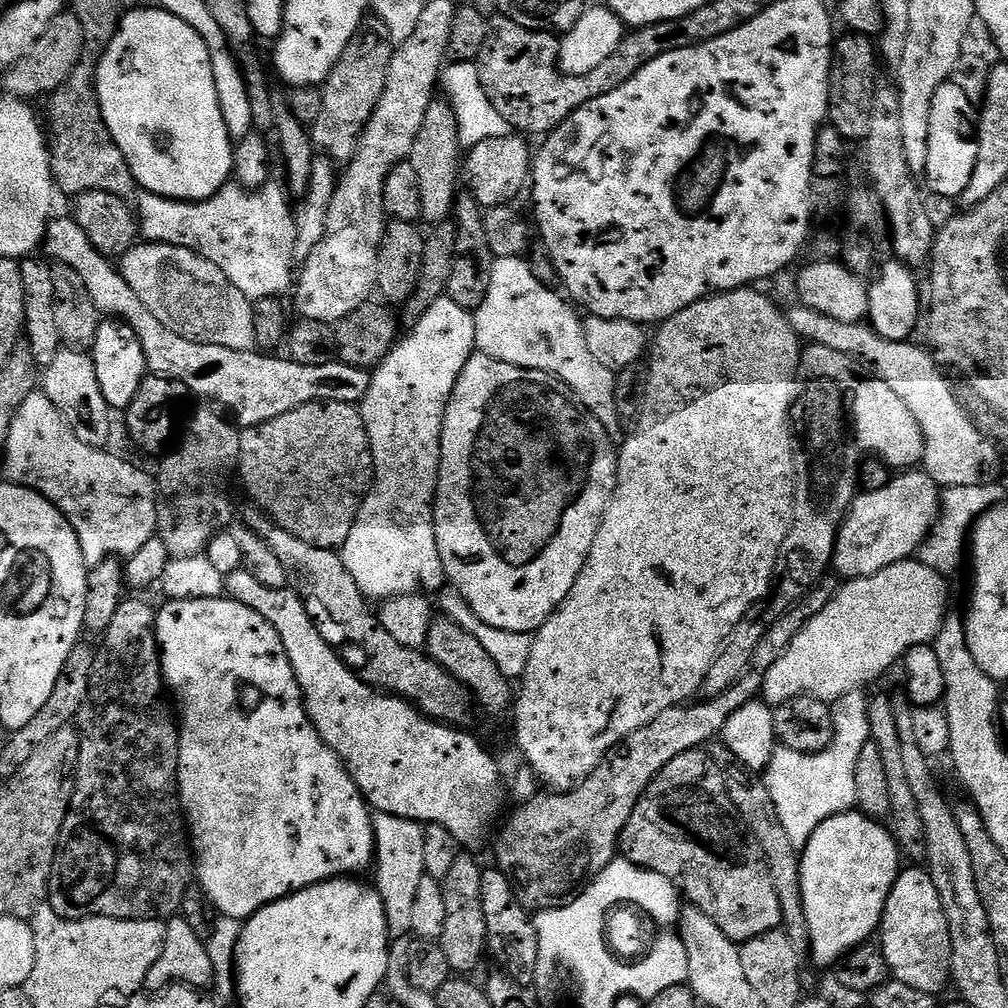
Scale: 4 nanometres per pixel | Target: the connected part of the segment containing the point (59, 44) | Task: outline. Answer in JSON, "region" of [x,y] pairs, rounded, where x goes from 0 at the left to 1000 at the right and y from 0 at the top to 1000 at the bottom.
{"region":[[[64,10],[57,13],[48,24],[42,38],[34,44],[30,54],[20,59],[12,67],[5,70],[3,90],[10,95],[23,99],[35,99],[38,95],[51,94],[67,79],[82,55],[83,33],[72,13]]]}

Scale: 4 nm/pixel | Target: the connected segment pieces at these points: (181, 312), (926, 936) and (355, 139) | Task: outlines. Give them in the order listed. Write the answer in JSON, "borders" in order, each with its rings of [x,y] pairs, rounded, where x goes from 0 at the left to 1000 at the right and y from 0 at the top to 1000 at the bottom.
{"borders":[[[[136,240],[131,247],[123,251],[117,258],[117,269],[123,273],[129,288],[141,296],[141,304],[161,319],[173,331],[197,341],[211,341],[224,343],[228,347],[247,348],[254,341],[254,328],[250,311],[251,299],[246,298],[236,287],[204,256],[188,246],[175,246],[172,242],[153,242],[150,240]]],[[[913,859],[898,860],[893,870],[883,883],[883,891],[879,891],[877,909],[871,922],[871,936],[877,944],[882,965],[894,972],[899,978],[907,978],[907,982],[915,982],[919,986],[929,988],[937,979],[941,979],[944,971],[944,936],[942,923],[938,915],[937,900],[933,894],[931,883],[927,883],[927,875],[923,867]]],[[[352,43],[345,44],[329,67],[324,79],[319,84],[321,96],[317,99],[317,112],[313,120],[308,123],[310,142],[318,152],[321,151],[337,165],[344,164],[357,144],[357,135],[361,132],[361,124],[365,122],[367,113],[371,113],[371,105],[375,105],[375,97],[379,97],[379,89],[383,85],[383,69],[387,65],[390,49],[386,48],[353,48]]]]}

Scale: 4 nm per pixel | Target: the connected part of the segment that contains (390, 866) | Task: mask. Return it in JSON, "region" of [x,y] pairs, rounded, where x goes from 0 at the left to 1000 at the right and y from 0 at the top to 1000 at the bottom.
{"region":[[[373,806],[369,812],[373,832],[371,880],[379,891],[383,903],[386,930],[405,929],[409,925],[411,893],[423,873],[421,864],[421,821],[412,813],[395,812],[391,808]]]}

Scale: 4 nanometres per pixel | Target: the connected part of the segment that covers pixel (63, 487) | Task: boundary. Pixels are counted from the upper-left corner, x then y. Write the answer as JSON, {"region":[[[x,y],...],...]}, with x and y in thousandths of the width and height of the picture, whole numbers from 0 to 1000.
{"region":[[[43,388],[32,389],[30,395],[22,399],[18,411],[14,411],[14,423],[10,423],[10,435],[2,446],[2,452],[4,468],[8,471],[5,473],[11,479],[42,489],[67,515],[73,530],[77,530],[83,557],[87,561],[99,560],[108,554],[126,554],[137,550],[137,545],[145,542],[145,538],[156,531],[157,489],[152,473],[134,464],[129,457],[110,452],[103,444],[90,444],[81,439]]]}

